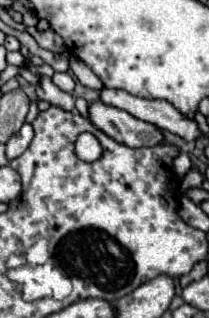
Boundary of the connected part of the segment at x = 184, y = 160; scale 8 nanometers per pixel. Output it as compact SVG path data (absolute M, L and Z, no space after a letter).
M180 152L180 154L172 160L172 166L174 166L174 170L176 170L178 176L184 176L184 172L188 172L188 168L192 166L192 162L190 162L190 158L188 158L186 152Z

